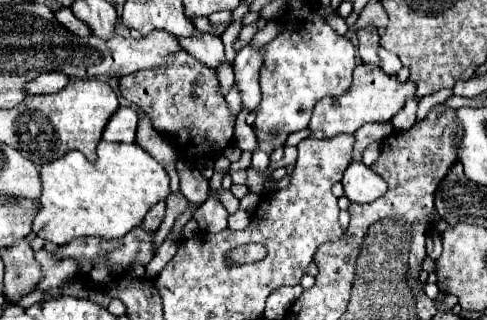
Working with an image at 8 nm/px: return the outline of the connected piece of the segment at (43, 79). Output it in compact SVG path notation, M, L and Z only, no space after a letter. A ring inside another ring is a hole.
M48 72L48 74L40 74L36 76L32 82L28 82L28 86L24 88L26 94L52 94L62 90L68 84L68 76L62 72Z

